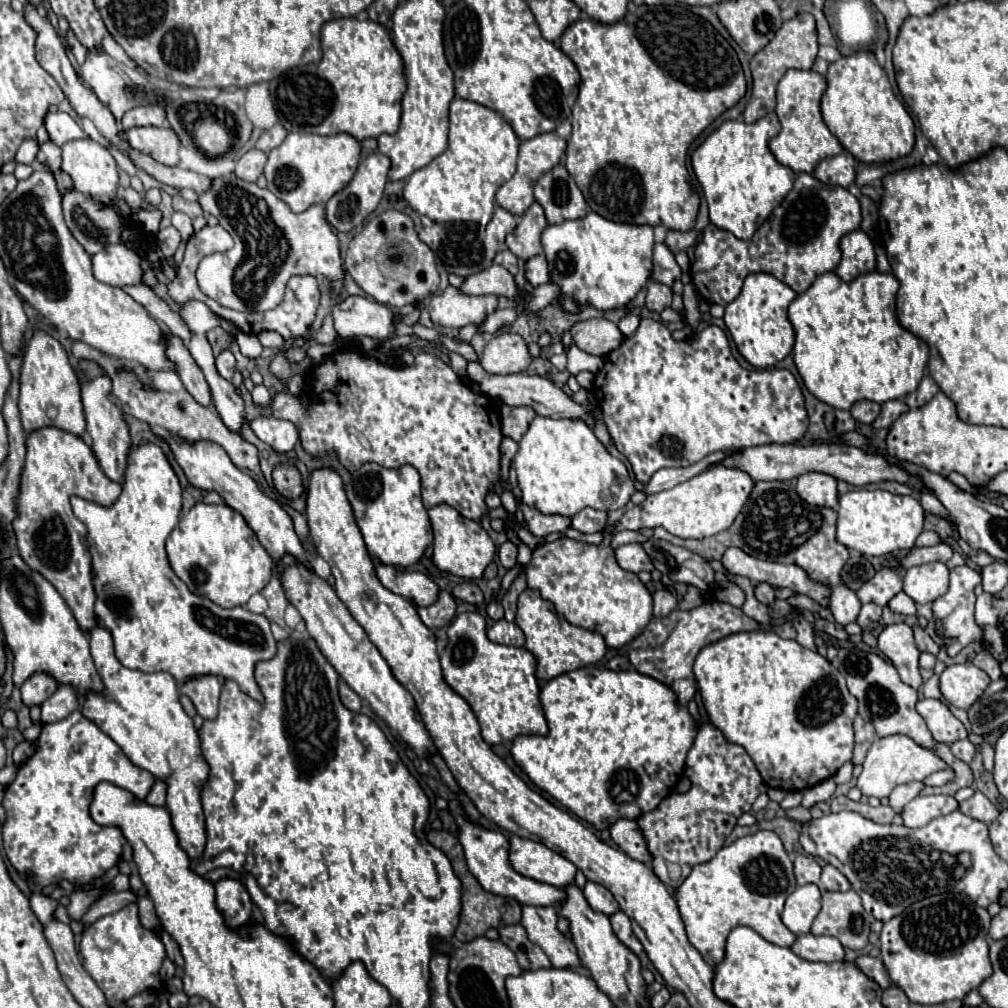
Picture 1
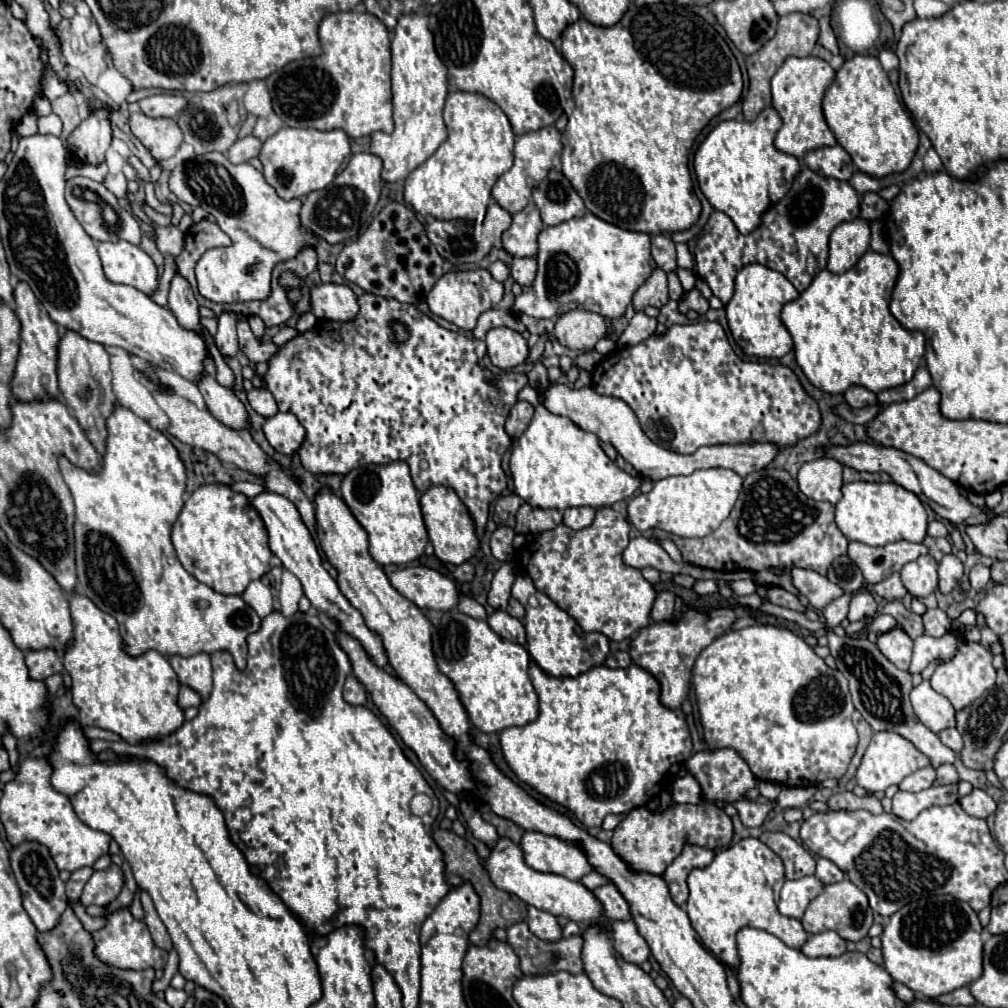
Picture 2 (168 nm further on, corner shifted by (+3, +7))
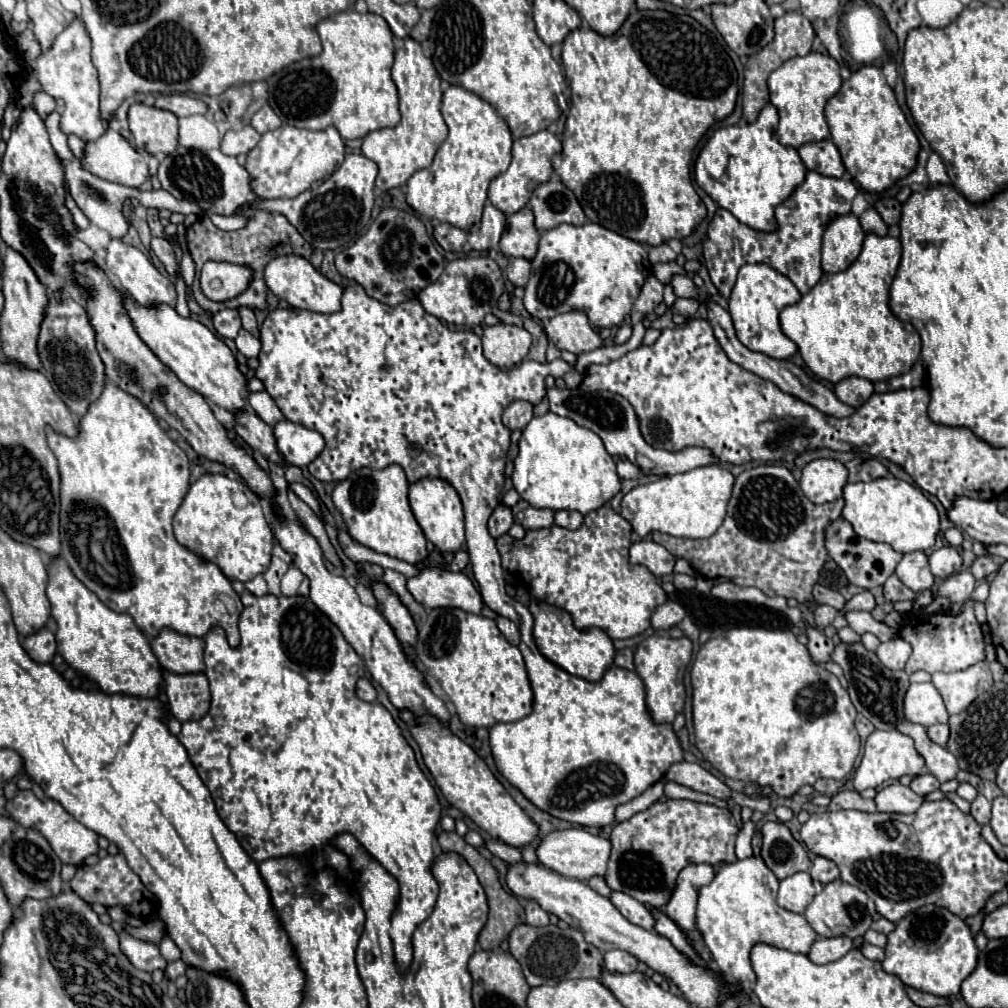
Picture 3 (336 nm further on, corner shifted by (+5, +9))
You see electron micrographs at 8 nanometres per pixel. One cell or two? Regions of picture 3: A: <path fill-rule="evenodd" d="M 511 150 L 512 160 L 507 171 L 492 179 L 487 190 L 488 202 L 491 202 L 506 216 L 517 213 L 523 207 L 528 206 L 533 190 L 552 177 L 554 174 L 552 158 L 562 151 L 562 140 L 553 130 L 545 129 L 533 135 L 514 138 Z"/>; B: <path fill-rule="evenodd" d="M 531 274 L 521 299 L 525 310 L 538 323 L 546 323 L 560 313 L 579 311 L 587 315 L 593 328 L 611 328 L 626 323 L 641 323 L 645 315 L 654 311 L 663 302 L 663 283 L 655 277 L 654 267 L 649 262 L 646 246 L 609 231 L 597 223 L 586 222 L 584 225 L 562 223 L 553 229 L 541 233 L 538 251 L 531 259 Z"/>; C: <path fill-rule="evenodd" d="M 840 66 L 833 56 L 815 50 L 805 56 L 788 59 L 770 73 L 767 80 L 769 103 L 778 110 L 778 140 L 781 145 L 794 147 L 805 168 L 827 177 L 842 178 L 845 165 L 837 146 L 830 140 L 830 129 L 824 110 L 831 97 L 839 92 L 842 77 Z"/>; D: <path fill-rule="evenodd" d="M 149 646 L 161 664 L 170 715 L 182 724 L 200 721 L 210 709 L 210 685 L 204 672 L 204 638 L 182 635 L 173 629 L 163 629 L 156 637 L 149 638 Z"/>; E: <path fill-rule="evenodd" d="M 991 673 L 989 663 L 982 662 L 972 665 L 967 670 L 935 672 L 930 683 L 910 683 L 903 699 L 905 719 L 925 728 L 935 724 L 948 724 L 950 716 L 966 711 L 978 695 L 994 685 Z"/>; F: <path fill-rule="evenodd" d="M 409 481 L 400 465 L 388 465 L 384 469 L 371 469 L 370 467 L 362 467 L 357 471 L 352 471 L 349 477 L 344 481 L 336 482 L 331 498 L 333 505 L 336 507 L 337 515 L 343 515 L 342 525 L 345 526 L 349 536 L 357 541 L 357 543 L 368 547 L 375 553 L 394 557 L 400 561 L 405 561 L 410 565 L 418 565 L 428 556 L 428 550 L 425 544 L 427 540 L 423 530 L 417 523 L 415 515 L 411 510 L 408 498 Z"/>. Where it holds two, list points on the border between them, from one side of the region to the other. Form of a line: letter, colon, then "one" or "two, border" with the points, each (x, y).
A: one
B: two, border (652, 274), (641, 285), (636, 299), (632, 303), (628, 319)
C: two, border (829, 139), (805, 142), (797, 149)
D: two, border (162, 670), (166, 669), (176, 673), (203, 672)
E: two, border (932, 682), (931, 684), (940, 695), (944, 707), (950, 715)
F: one

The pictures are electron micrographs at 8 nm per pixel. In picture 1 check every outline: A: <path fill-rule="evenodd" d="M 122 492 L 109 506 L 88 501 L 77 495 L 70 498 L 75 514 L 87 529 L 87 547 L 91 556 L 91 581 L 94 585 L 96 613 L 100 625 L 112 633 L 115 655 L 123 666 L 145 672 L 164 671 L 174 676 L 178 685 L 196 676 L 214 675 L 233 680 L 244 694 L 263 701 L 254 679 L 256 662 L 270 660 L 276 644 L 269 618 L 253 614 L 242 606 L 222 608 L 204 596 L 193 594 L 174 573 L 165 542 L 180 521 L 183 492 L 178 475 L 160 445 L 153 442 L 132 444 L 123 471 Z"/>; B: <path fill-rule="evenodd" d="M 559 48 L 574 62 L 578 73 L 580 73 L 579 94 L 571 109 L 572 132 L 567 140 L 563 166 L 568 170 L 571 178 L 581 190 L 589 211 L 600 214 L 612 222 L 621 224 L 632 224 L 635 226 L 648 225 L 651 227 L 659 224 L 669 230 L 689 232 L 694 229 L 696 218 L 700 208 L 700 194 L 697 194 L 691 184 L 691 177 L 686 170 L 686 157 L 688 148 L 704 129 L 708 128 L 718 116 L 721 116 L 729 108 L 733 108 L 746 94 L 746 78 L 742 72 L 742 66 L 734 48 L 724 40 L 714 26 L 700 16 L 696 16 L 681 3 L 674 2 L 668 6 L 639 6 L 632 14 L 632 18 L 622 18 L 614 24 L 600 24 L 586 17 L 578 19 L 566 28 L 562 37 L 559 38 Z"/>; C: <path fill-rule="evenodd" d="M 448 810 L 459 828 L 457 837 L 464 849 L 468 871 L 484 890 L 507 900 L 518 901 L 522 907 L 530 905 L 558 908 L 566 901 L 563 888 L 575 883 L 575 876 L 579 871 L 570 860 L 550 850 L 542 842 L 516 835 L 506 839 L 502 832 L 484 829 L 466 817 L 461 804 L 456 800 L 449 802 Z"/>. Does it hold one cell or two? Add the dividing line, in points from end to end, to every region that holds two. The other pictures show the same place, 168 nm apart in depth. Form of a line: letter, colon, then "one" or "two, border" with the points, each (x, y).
A: one
B: one
C: two, border (509, 839), (509, 861), (518, 872), (562, 888)

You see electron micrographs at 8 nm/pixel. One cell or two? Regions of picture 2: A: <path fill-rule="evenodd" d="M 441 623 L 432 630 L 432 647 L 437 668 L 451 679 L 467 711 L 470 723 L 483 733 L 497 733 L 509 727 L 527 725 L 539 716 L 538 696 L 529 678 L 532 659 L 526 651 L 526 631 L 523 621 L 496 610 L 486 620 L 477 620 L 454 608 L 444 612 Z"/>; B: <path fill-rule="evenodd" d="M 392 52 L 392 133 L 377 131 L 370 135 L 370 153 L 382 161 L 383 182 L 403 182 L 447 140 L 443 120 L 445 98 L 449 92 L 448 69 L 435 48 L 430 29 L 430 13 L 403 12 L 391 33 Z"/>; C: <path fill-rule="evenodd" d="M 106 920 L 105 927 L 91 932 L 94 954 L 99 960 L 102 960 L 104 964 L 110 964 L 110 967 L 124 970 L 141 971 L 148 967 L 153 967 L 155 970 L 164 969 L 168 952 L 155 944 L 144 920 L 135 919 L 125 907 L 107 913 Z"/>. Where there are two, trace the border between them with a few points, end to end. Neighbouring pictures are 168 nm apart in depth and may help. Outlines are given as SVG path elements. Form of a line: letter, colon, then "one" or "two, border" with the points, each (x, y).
A: two, border (486, 619), (488, 626), (494, 632), (508, 640), (525, 646)
B: one
C: one

